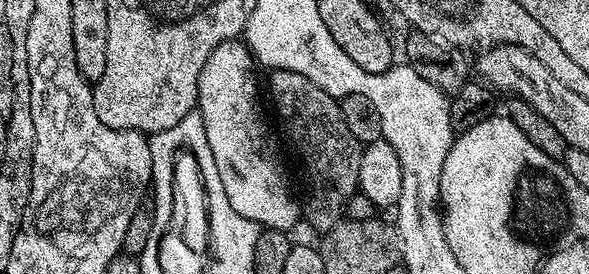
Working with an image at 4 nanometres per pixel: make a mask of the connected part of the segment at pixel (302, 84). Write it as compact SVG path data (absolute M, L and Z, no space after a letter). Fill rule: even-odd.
M274 69L271 76L271 100L287 127L287 136L295 143L303 168L307 171L307 184L311 187L311 201L305 204L305 220L319 234L327 231L344 219L344 208L359 187L361 154L364 145L349 130L339 108L339 100L329 95L317 82L309 82L305 74L293 70Z

